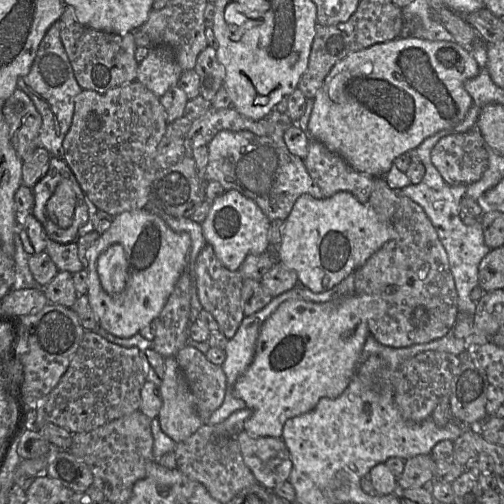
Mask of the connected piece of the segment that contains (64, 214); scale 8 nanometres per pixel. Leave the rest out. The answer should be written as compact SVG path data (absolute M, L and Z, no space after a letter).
M67 179L61 180L55 188L52 196L48 199L46 210L48 216L60 228L71 225L74 217L76 195Z

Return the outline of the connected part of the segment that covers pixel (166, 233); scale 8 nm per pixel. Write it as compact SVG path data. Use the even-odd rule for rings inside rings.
M146 209L125 211L114 216L110 228L102 233L86 251L88 263L87 296L99 326L114 336L129 338L149 325L159 316L173 292L176 282L181 274L188 269L190 246L191 240L188 233L173 231L163 219ZM113 244L120 244L123 247L128 263L126 286L118 294L108 294L103 289L97 272L97 259L99 255Z

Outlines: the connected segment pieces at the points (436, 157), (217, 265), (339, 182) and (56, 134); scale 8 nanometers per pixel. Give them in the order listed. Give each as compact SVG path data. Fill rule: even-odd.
M477 129L467 132L450 132L442 137L431 151L431 160L449 185L469 185L481 179L488 168L486 143Z
M206 244L195 262L195 287L204 310L213 315L219 330L231 339L237 332L245 314L241 303L242 276L239 271L227 269L217 258L211 245Z
M310 138L304 164L325 197L347 191L360 202L369 203L375 177L356 171L320 141Z
M59 20L47 30L29 73L18 79L17 86L31 98L41 114L39 145L48 150L51 156L63 158L63 140L71 127L75 98L82 88L75 78L70 60L62 44Z

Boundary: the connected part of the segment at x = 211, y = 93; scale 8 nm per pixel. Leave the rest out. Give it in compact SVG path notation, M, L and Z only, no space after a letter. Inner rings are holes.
M207 46L197 57L194 70L200 79L200 95L211 102L223 85L225 72L215 48Z

